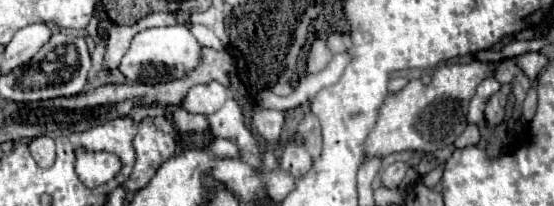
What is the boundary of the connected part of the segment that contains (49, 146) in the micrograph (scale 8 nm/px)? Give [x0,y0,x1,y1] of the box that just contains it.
[29,136,55,168]

